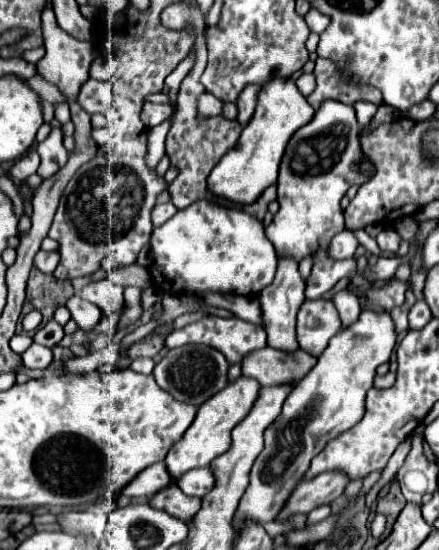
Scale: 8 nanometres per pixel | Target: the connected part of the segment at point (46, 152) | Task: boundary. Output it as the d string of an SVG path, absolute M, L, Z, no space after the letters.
M52 129L52 133L42 143L38 143L38 153L42 157L38 175L48 179L68 161L68 151L62 145L62 129Z

